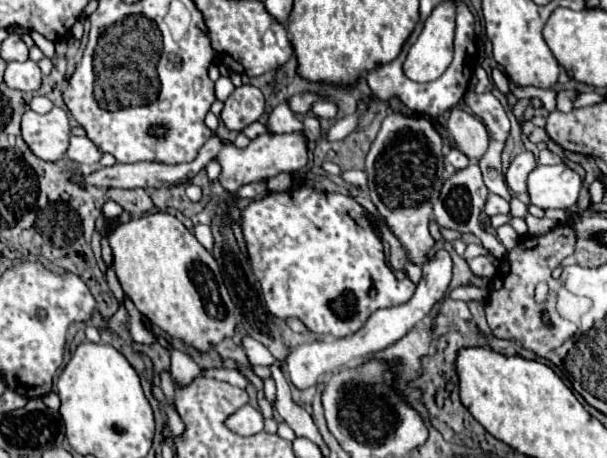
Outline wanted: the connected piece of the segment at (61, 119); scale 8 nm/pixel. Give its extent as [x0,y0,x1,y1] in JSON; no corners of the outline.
[21,106,71,161]

